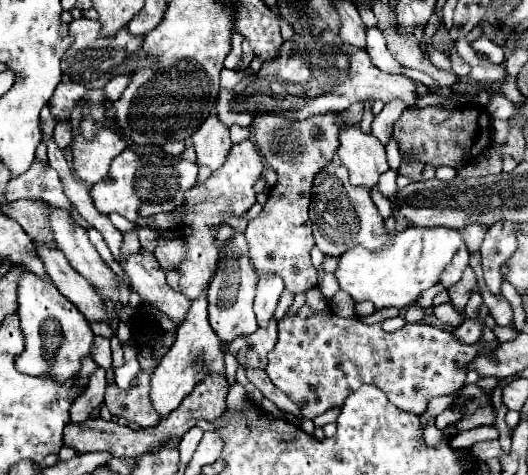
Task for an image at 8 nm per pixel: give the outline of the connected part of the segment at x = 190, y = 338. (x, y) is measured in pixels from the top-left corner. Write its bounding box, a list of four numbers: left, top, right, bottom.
[150,293,224,419]

